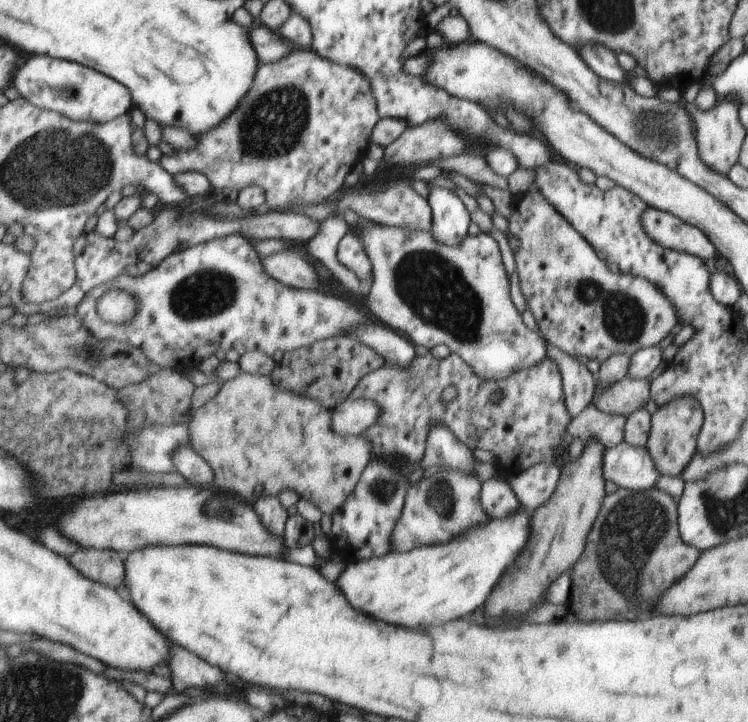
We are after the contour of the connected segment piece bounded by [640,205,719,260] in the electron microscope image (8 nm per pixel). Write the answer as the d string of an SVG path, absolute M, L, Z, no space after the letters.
M649 205L640 222L643 224L644 232L647 232L648 236L662 248L691 254L702 260L719 257L715 244L711 243L711 239L703 229L686 224L679 217L663 209Z

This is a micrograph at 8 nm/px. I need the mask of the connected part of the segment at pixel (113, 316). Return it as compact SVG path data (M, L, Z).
M110 290L100 300L100 316L114 324L130 324L138 316L138 298L128 290Z

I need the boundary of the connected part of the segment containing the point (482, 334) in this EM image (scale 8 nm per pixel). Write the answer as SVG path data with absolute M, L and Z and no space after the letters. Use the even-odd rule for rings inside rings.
M381 224L359 226L353 229L353 231L360 238L363 248L367 250L367 256L371 259L372 268L374 269L372 286L370 286L370 291L365 296L365 309L378 322L385 324L397 333L405 335L414 345L424 346L428 350L438 345L447 346L451 354L457 354L466 364L471 365L472 372L475 372L476 376L483 377L487 381L506 380L509 376L515 375L516 372L520 372L524 368L532 368L532 366L540 364L547 357L546 341L539 333L526 328L526 325L522 322L522 316L518 314L518 310L512 304L510 286L508 286L510 282L508 282L508 276L506 276L506 270L504 270L504 264L502 264L500 248L498 248L496 240L492 240L492 236L488 233L481 232L477 236L468 234L462 240L462 244L458 244L458 246L444 246L444 244L436 242L431 231L426 232L409 228L389 227Z

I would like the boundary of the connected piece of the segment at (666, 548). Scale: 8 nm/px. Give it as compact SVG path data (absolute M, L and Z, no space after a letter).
M655 487L642 489L640 491L626 490L625 488L619 488L613 494L606 495L603 500L602 510L599 512L598 518L595 520L594 526L591 528L590 534L587 536L587 546L583 555L580 556L579 562L575 564L575 567L571 570L571 592L572 598L570 598L570 608L574 612L574 620L580 622L592 622L592 621L609 621L609 620L629 620L634 621L634 618L650 618L650 608L656 604L656 600L672 586L676 584L676 580L680 580L684 574L691 570L696 564L696 561L700 558L702 552L694 548L691 544L688 544L680 536L679 532L679 517L678 517L678 505L676 500L673 500L673 496L667 492L659 490Z

